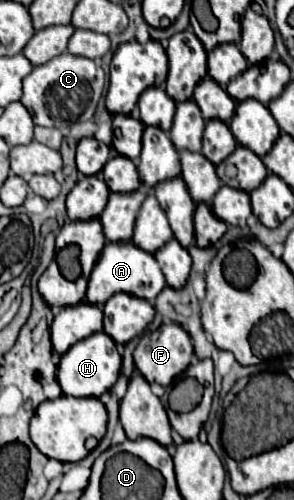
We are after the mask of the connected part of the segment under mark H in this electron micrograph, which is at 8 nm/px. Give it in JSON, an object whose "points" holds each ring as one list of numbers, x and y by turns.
{"points":[[97,332,97,334,91,334,89,338,73,344,63,354,63,358,57,366,57,380,63,388,63,394,67,394,67,396,99,398,103,392,113,388,113,384,117,382,119,370,121,370,121,354,117,350,115,340,105,332]]}

